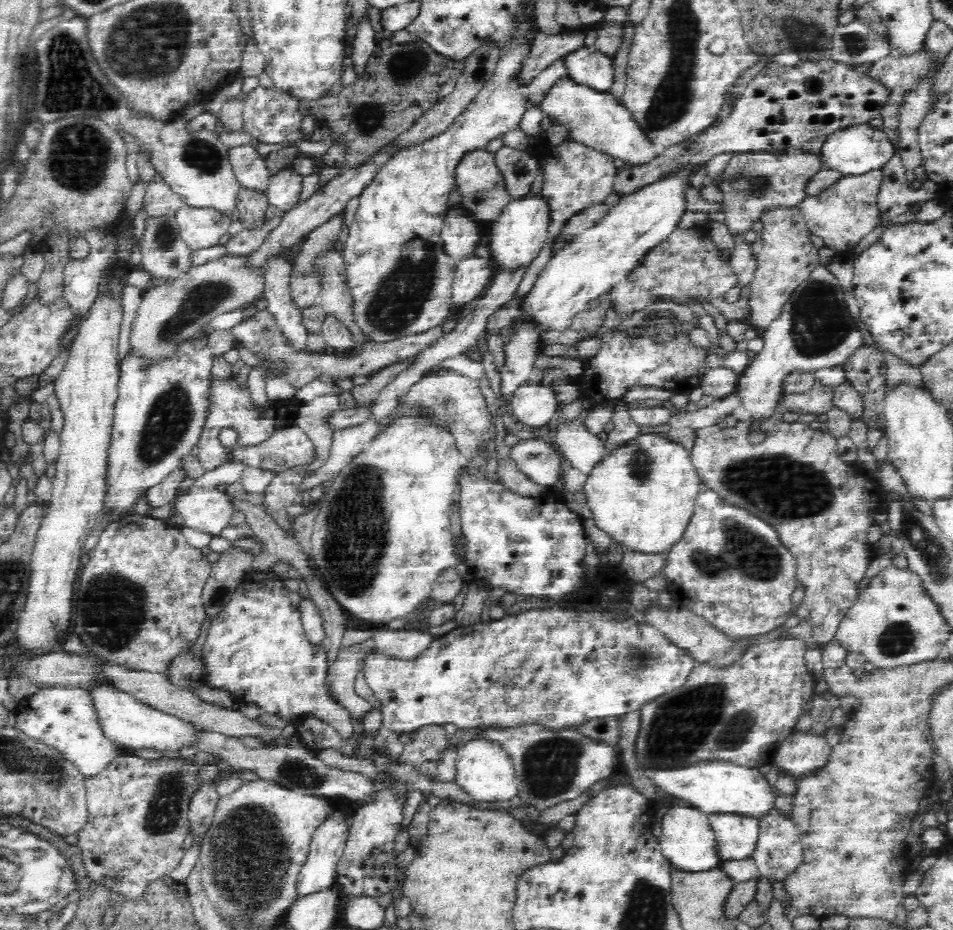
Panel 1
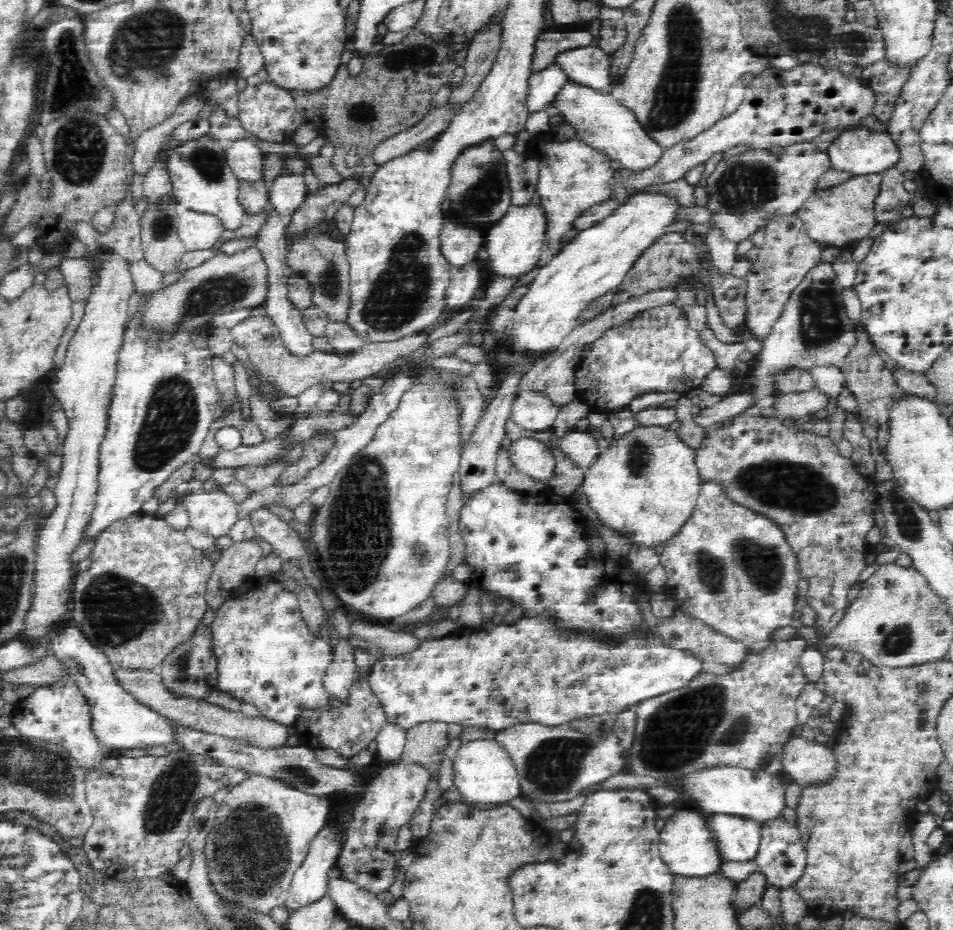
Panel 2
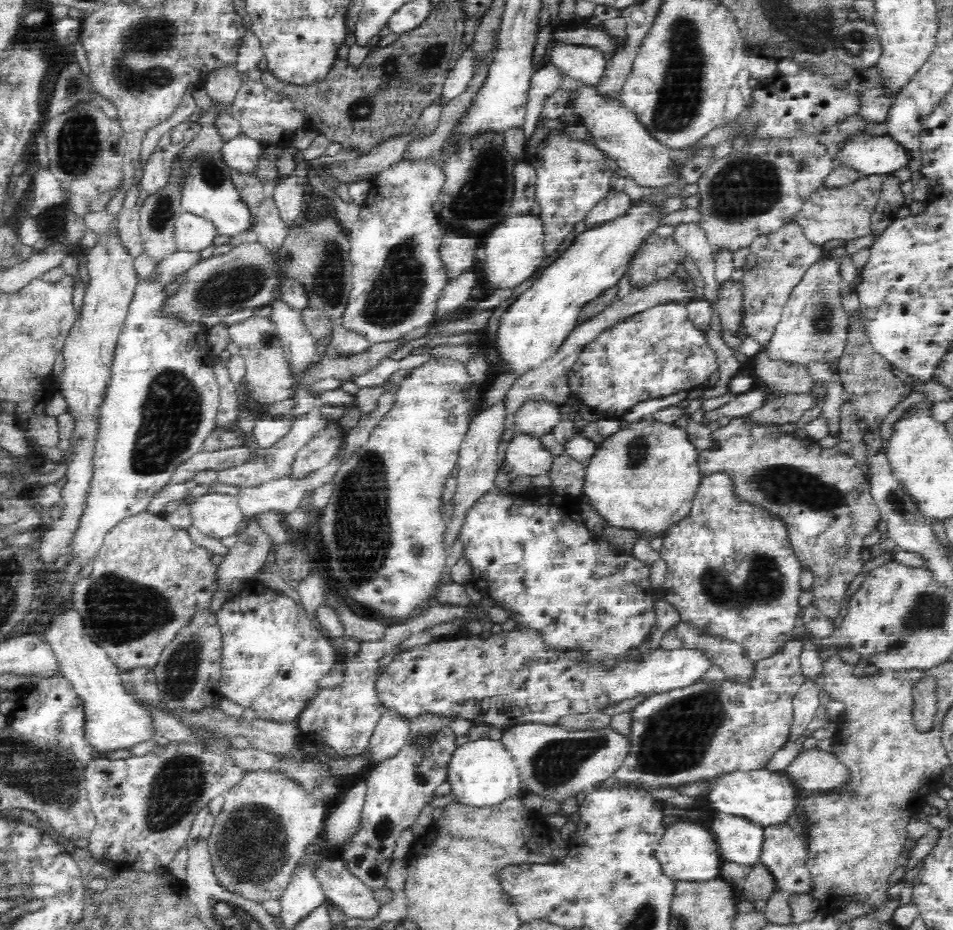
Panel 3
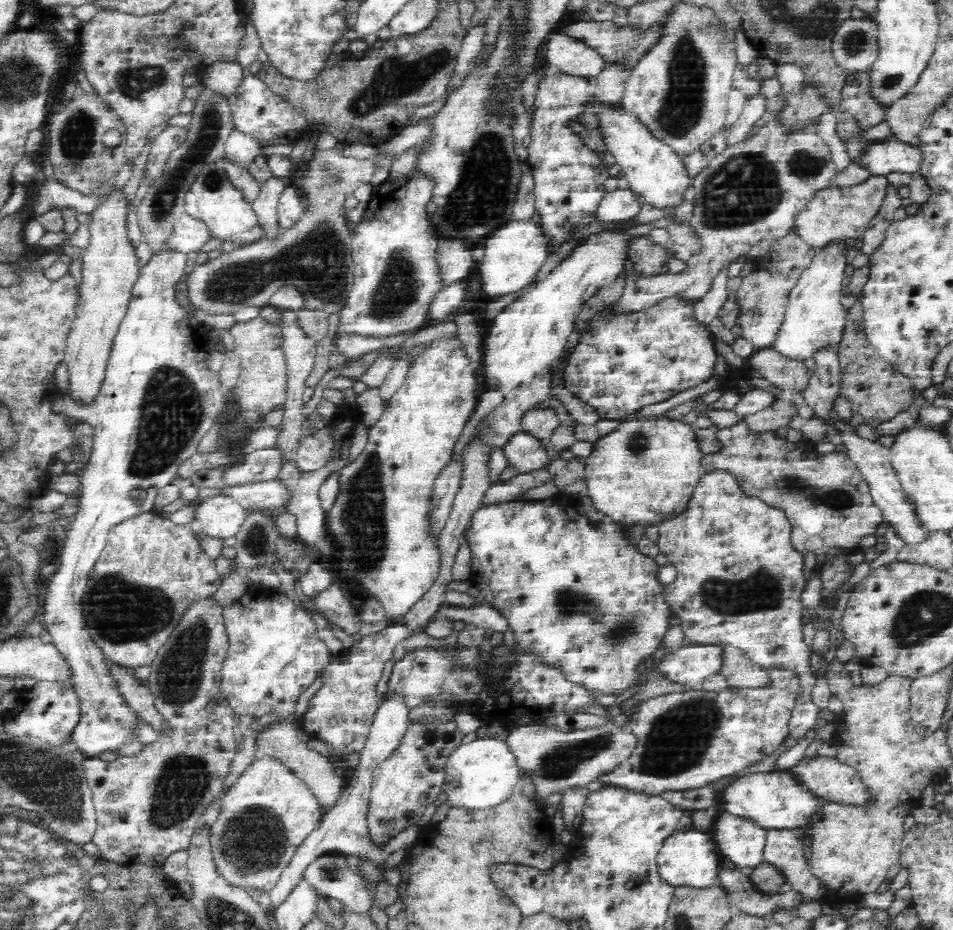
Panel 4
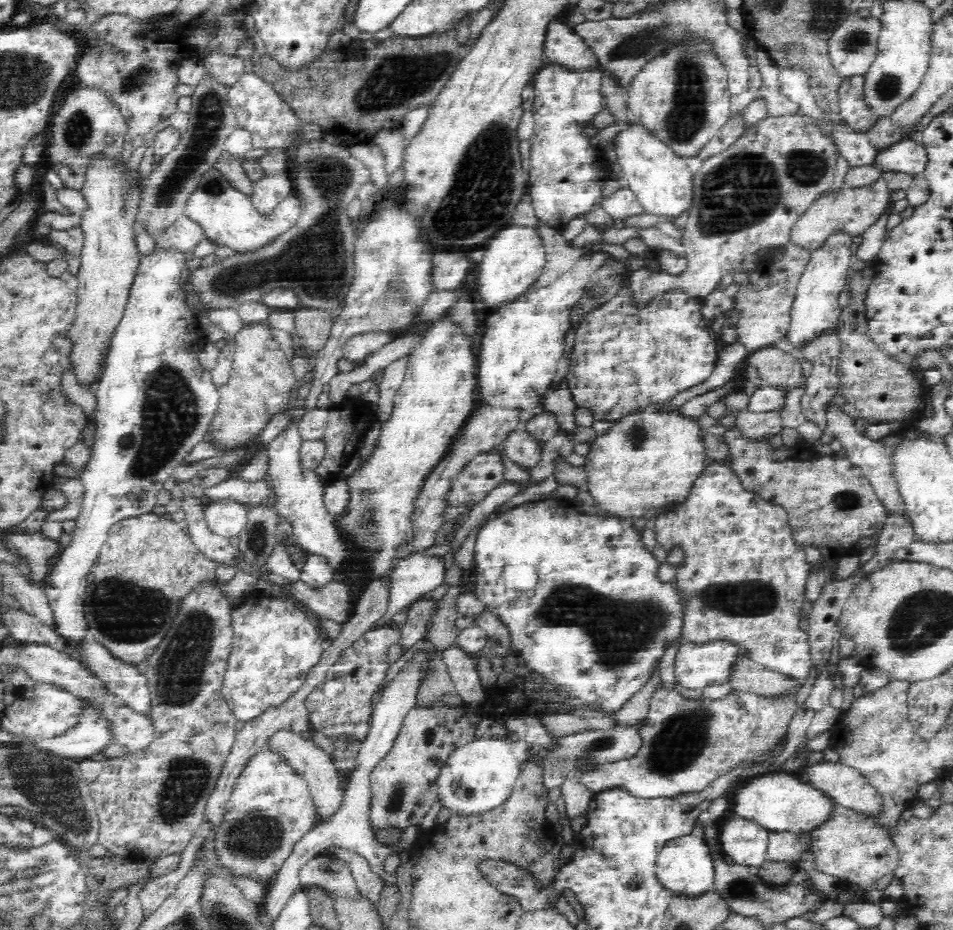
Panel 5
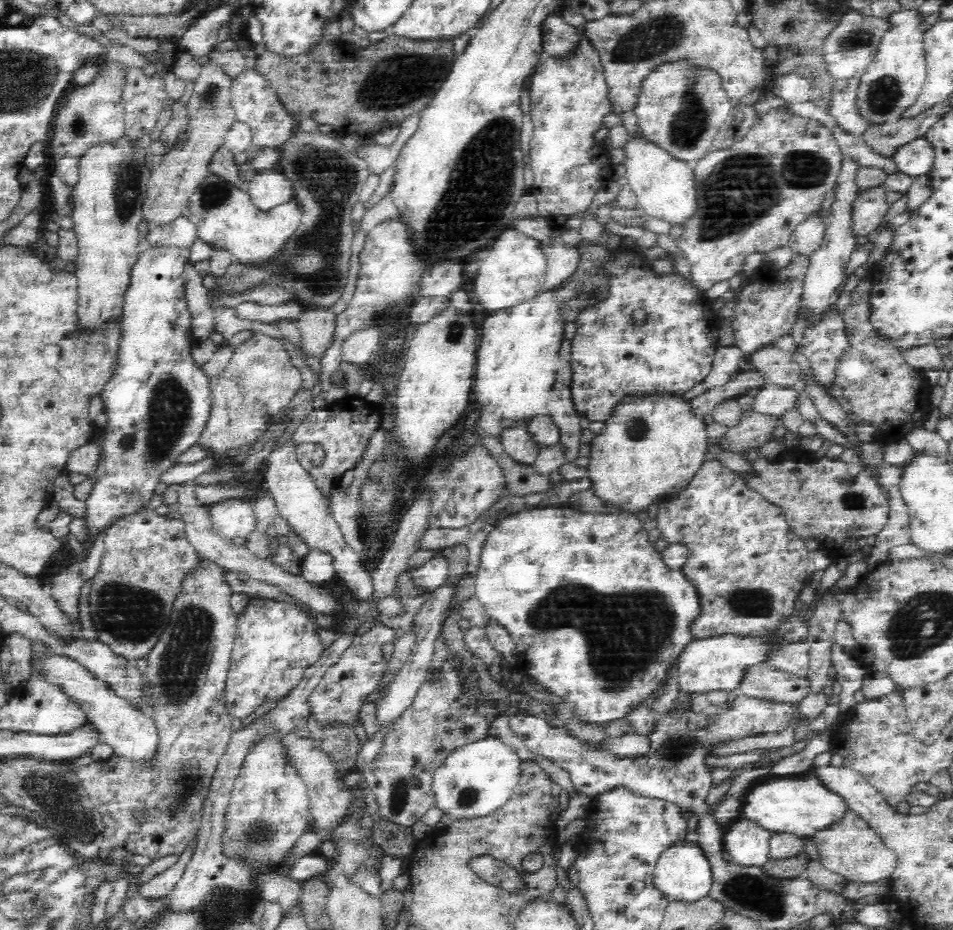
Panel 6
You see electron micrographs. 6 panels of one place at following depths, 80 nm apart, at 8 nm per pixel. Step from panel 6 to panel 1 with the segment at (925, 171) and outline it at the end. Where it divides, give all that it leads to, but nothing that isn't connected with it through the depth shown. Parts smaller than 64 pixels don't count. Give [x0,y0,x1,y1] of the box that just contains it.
[820,124,896,176]

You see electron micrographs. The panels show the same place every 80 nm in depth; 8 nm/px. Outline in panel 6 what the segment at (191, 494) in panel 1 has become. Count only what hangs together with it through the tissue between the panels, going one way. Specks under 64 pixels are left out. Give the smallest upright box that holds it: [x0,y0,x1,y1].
[209,499,259,539]

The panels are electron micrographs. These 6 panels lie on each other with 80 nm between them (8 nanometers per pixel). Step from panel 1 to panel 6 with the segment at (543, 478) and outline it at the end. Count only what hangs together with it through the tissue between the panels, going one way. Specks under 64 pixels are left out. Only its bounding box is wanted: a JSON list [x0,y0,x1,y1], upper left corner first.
[499,425,541,465]

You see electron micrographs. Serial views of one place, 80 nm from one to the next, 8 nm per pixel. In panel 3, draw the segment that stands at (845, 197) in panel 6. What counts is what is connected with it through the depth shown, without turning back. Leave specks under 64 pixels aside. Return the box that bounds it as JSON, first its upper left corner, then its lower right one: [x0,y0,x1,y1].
[764,249,849,365]

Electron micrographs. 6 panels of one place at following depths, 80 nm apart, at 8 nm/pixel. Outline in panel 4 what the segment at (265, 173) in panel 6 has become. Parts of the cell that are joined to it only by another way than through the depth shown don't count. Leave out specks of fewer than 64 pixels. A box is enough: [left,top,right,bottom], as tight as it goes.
[251,177,291,237]

